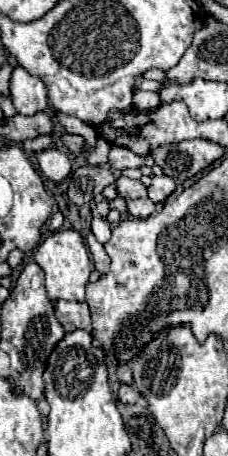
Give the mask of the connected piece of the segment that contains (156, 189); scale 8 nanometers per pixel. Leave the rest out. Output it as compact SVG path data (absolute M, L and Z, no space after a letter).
M153 175L149 185L149 199L153 203L163 203L175 191L175 181L167 175Z

